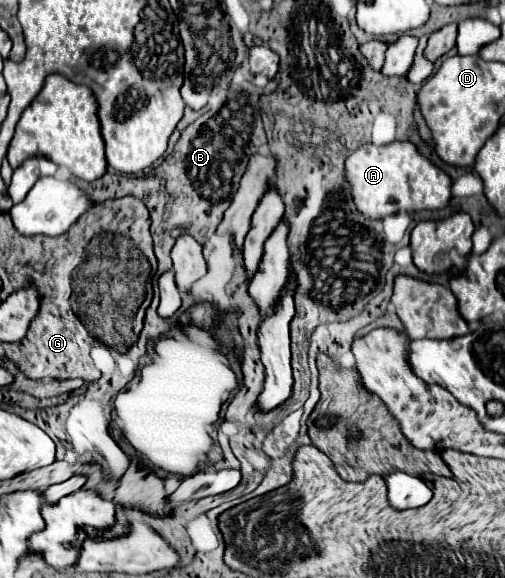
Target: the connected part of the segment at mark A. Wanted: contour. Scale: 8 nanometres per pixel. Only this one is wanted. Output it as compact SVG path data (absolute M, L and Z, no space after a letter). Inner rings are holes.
M394 141L388 145L366 143L346 159L346 171L356 207L368 217L386 217L400 209L422 211L442 209L452 197L452 177L436 167L412 141Z

